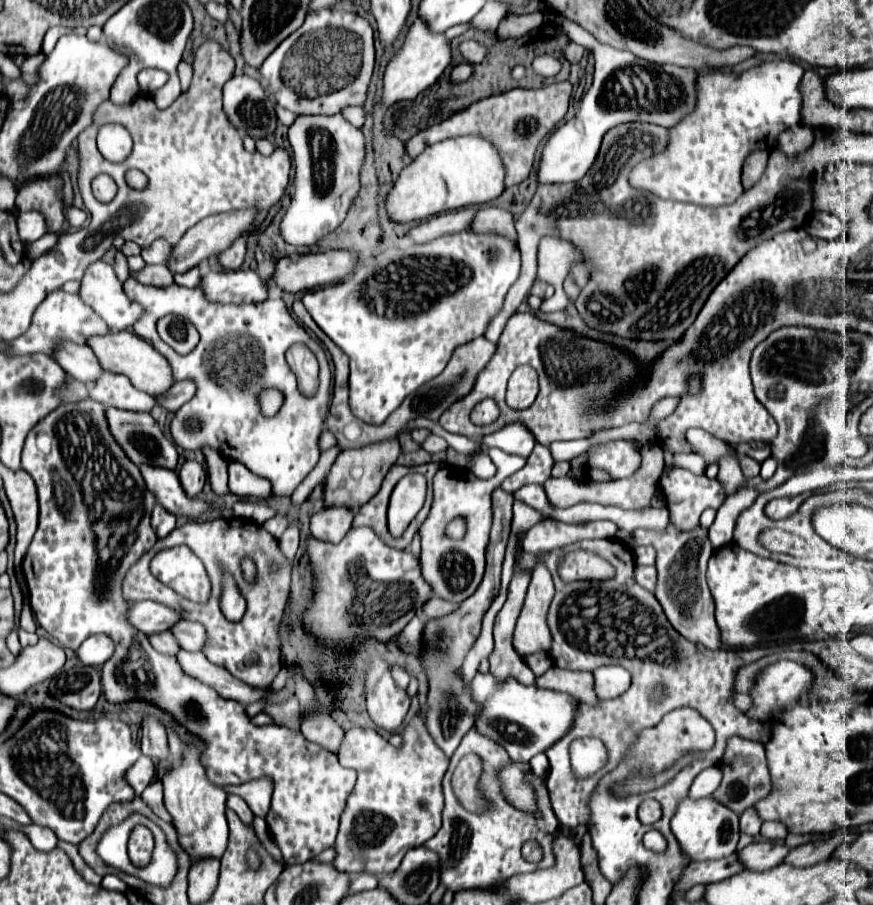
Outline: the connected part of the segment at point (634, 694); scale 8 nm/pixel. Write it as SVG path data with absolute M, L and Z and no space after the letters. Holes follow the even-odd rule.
M583 541L573 547L565 547L551 551L541 556L541 560L553 573L555 581L555 597L549 609L549 629L553 635L553 647L549 655L553 657L555 665L561 669L571 669L571 671L593 671L601 665L621 665L625 667L633 681L631 687L617 699L611 701L601 701L599 707L589 707L581 703L579 709L579 723L573 727L571 735L561 739L559 743L553 745L553 749L547 751L549 757L549 797L553 803L553 811L557 819L561 821L563 827L569 831L579 825L587 825L591 817L589 809L589 799L593 791L597 789L599 779L613 771L621 759L625 759L625 751L629 751L631 743L637 739L635 733L641 733L643 729L655 727L663 715L667 715L673 709L679 707L695 707L715 729L717 741L711 751L705 753L703 759L711 763L719 763L719 759L725 753L725 743L729 737L737 735L743 739L751 739L757 743L767 743L773 735L769 723L751 719L743 711L739 711L733 705L733 695L735 695L735 677L737 671L743 665L749 665L757 659L761 659L761 649L753 647L747 651L737 651L737 649L721 649L721 651L707 651L705 647L699 647L695 643L685 641L667 621L659 601L655 599L653 593L645 591L641 585L633 581L631 569L635 567L633 555L627 547L615 545L613 541ZM571 551L589 551L595 553L603 559L607 559L615 569L615 577L609 581L575 581L575 583L563 583L559 579L557 567L559 561L565 553ZM657 683L665 683L669 691L669 699L653 705L649 703L649 689ZM611 731L617 731L621 735L621 741L603 741L607 751L609 751L609 763L603 771L597 775L579 781L571 773L569 765L569 745L575 739L583 737L597 737L601 735L611 735Z

